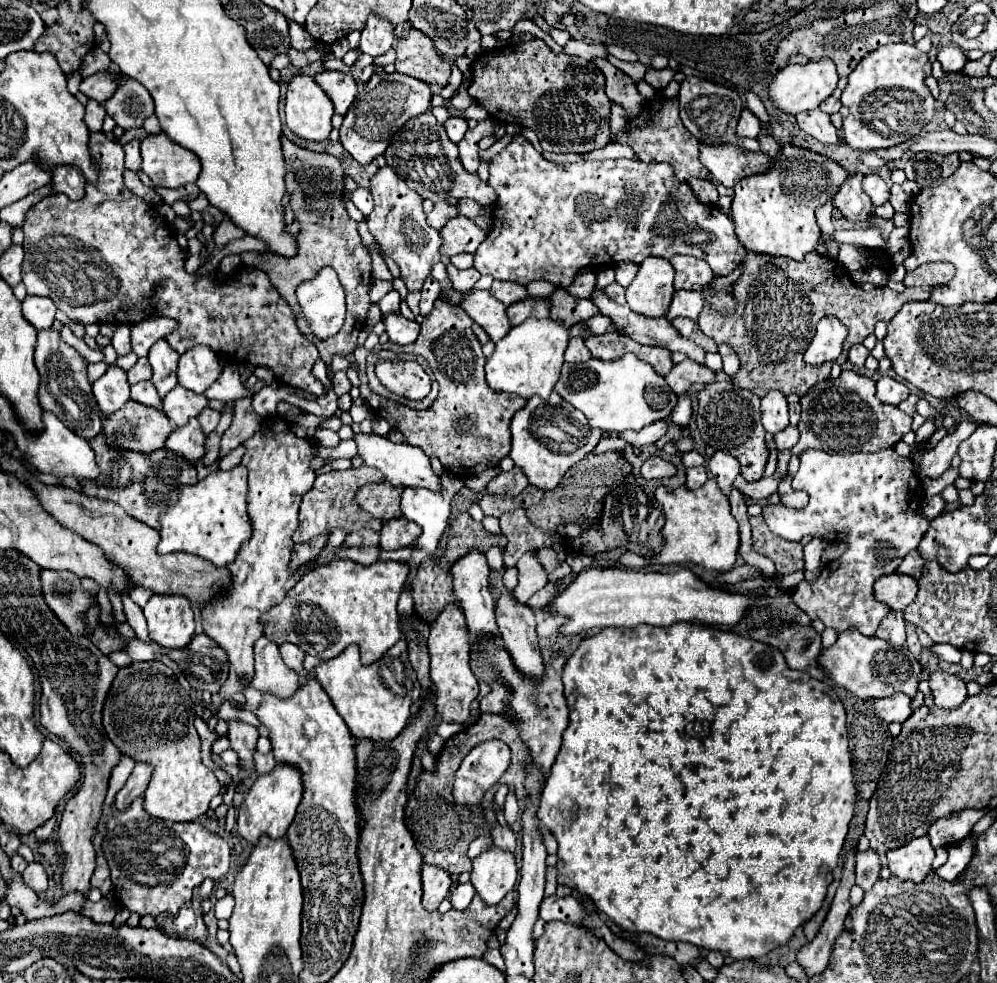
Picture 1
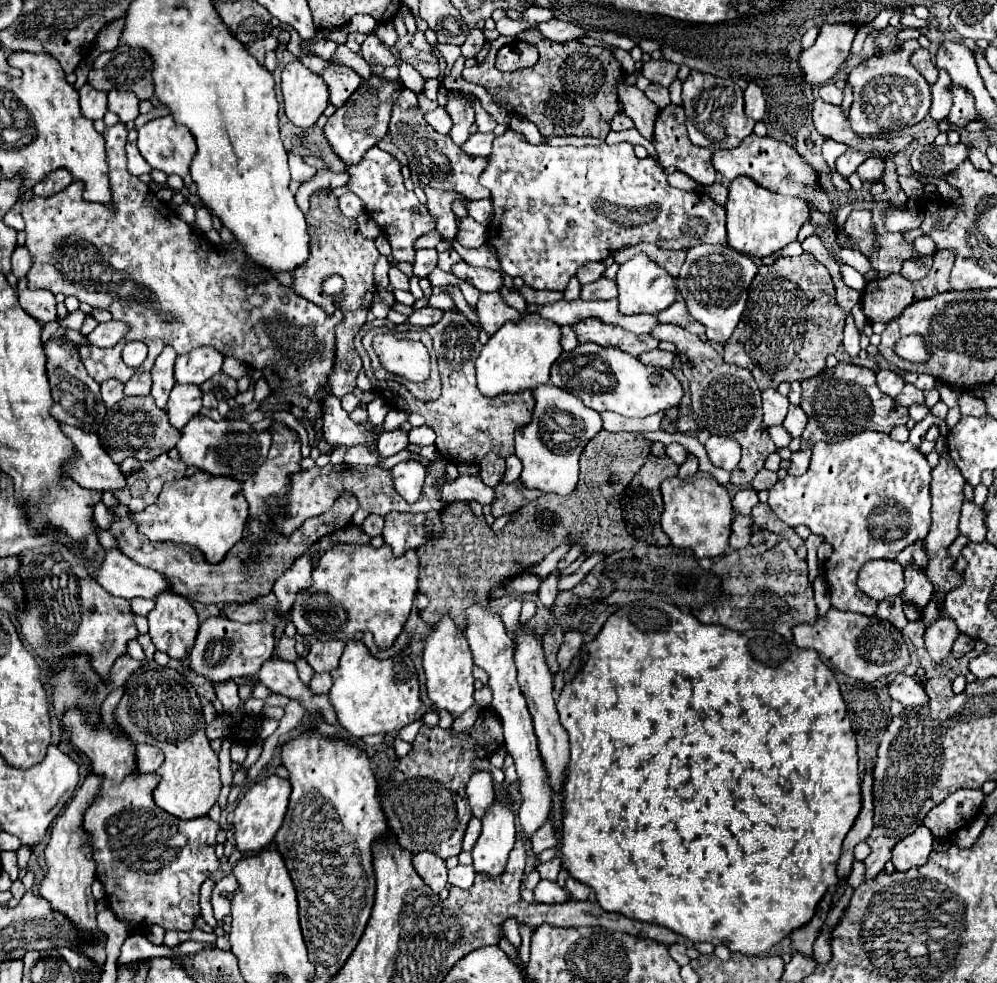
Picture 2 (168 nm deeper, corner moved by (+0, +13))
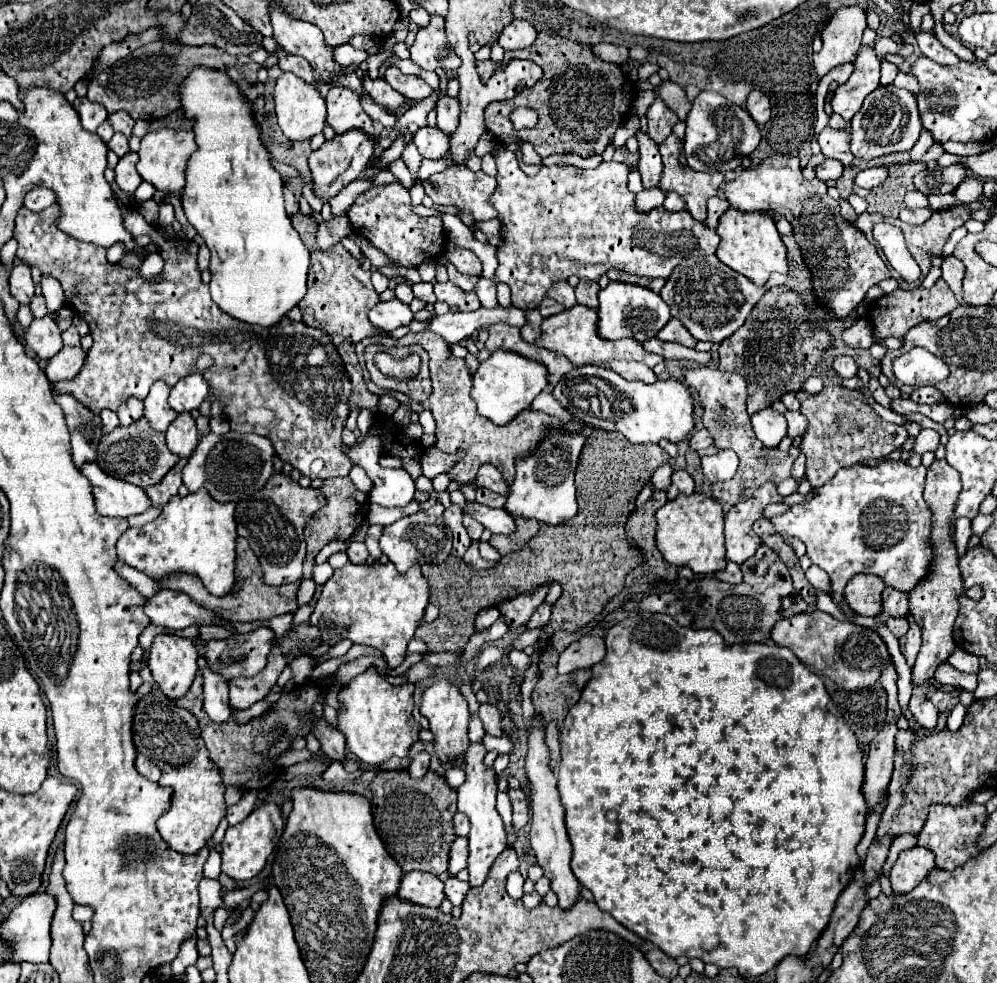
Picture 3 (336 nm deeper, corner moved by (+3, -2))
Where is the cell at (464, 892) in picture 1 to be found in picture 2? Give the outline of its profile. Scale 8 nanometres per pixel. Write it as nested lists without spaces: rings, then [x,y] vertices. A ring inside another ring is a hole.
[[[457,865],[455,869],[449,871],[449,883],[453,887],[459,887],[459,889],[469,889],[473,885],[473,877],[475,877],[475,871],[471,865]]]

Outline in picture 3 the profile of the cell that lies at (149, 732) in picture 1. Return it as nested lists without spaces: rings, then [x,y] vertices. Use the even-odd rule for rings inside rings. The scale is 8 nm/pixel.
[[[152,692],[136,706],[134,744],[140,754],[148,756],[162,770],[160,786],[174,788],[172,808],[158,820],[158,832],[174,852],[196,854],[206,846],[220,820],[226,816],[226,788],[222,784],[220,770],[204,748],[194,716],[178,708],[176,702],[168,700],[162,692]]]

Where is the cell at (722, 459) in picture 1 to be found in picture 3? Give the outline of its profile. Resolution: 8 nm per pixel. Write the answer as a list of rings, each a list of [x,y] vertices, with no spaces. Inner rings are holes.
[[[718,450],[712,456],[702,458],[702,472],[710,482],[722,482],[736,474],[738,460],[732,450]]]

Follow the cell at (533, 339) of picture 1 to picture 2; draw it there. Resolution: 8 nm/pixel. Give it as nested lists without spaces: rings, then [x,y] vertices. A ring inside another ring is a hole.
[[[527,313],[517,323],[505,323],[489,337],[481,355],[475,361],[477,387],[483,395],[495,397],[499,393],[515,393],[521,389],[537,389],[549,383],[549,369],[561,355],[561,327],[545,321],[539,313]]]

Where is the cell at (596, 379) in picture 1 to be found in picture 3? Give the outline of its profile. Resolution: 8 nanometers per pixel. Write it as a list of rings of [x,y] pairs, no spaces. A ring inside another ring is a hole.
[[[598,366],[576,368],[552,390],[554,398],[588,426],[622,432],[632,444],[658,444],[660,440],[682,442],[694,430],[694,400],[690,390],[678,380],[658,380],[654,384],[628,382],[612,370]]]

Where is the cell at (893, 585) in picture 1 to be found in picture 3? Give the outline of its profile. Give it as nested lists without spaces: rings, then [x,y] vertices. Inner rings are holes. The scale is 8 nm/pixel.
[[[856,574],[844,588],[848,606],[862,616],[878,616],[882,608],[884,582],[872,574]]]

